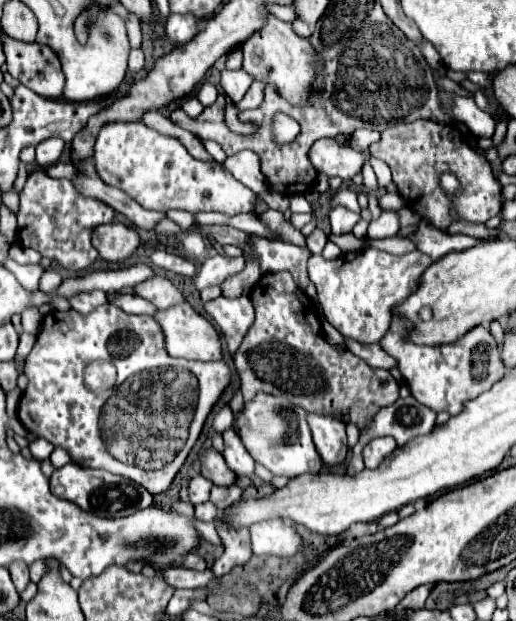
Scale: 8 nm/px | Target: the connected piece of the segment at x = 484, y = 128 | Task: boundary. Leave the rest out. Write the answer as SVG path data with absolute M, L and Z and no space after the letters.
M455 95L452 115L456 121L464 123L476 137L492 137L494 135L496 121L488 113L478 109L478 105L472 97Z

